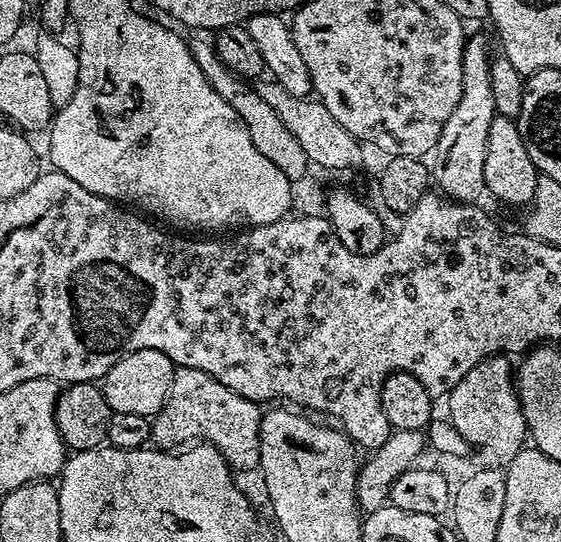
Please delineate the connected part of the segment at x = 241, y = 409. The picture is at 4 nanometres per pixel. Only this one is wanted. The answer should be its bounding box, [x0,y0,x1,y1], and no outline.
[151,367,263,469]

